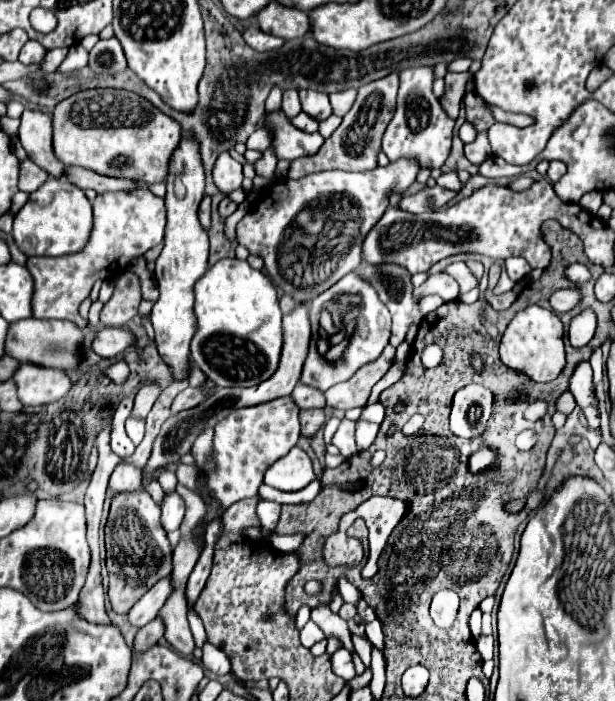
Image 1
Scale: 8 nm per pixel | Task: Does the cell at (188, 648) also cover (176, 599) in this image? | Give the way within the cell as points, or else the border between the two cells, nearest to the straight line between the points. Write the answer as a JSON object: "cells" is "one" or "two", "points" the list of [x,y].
{"cells":"one","points":[[179,624]]}

